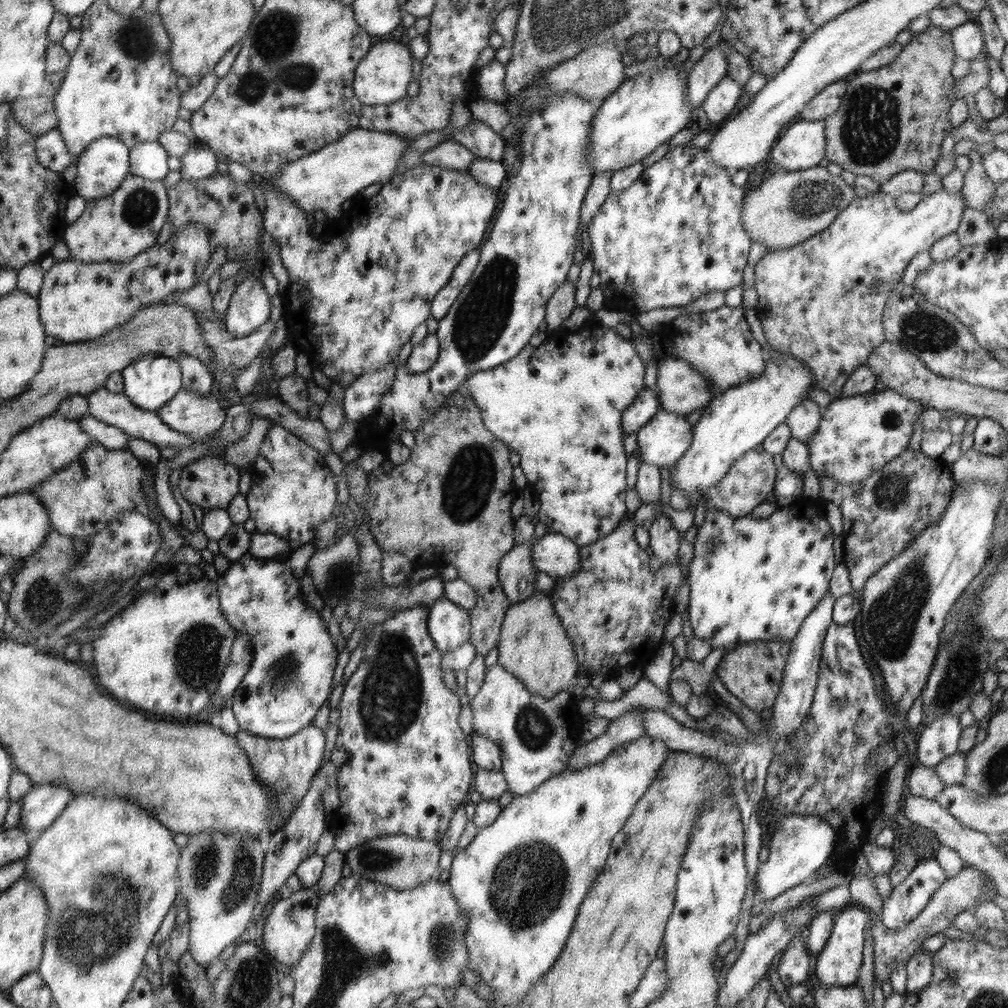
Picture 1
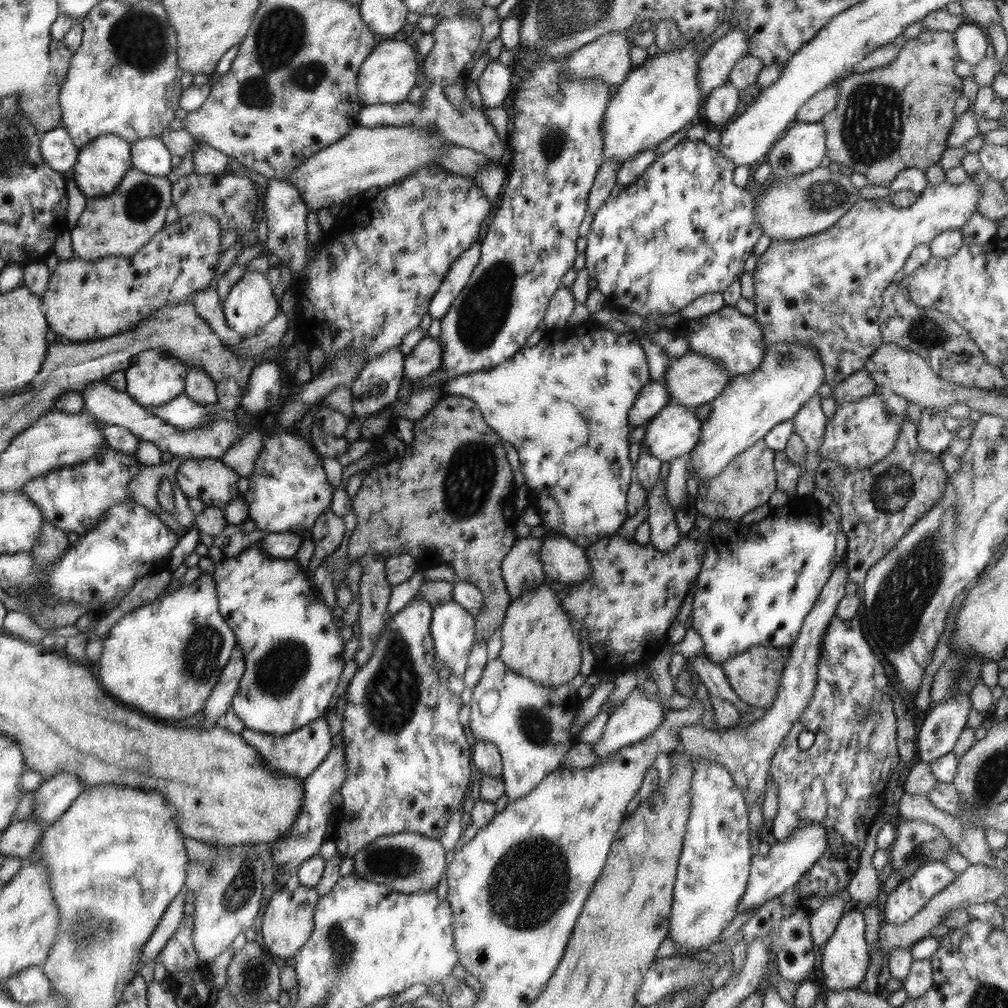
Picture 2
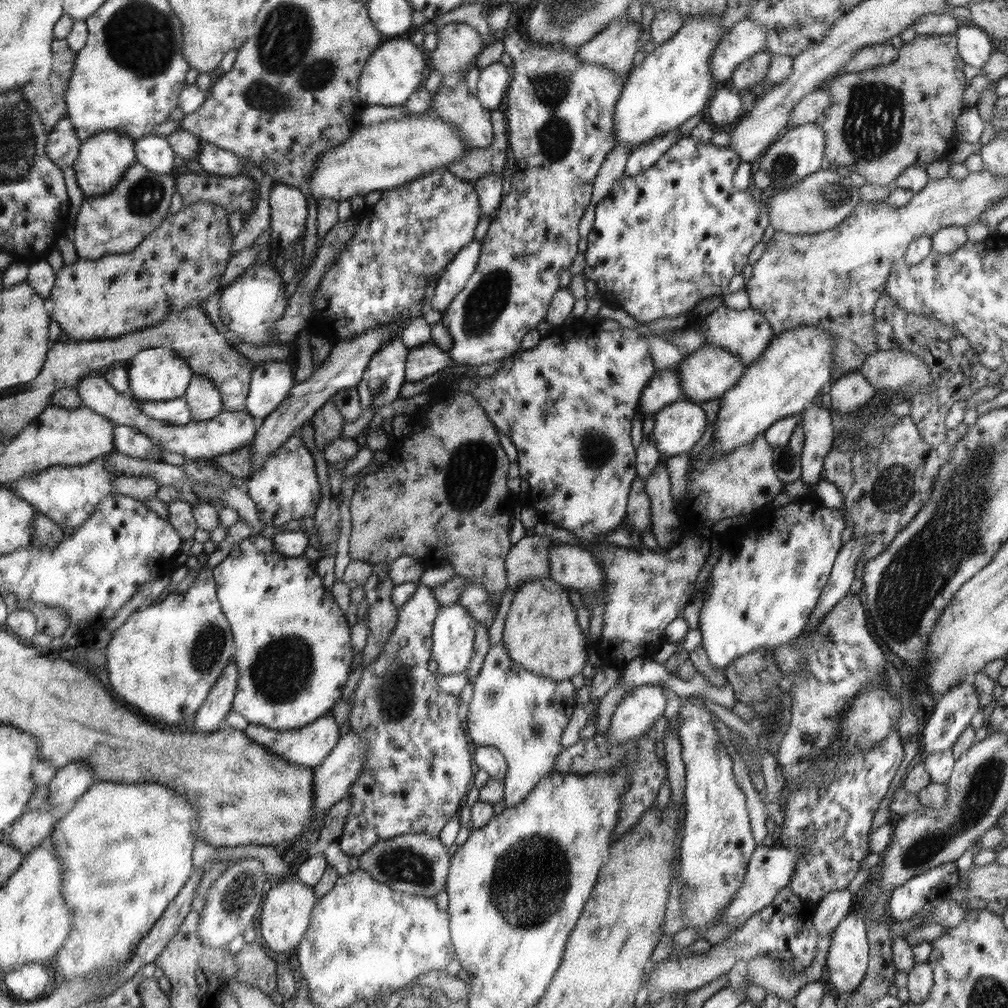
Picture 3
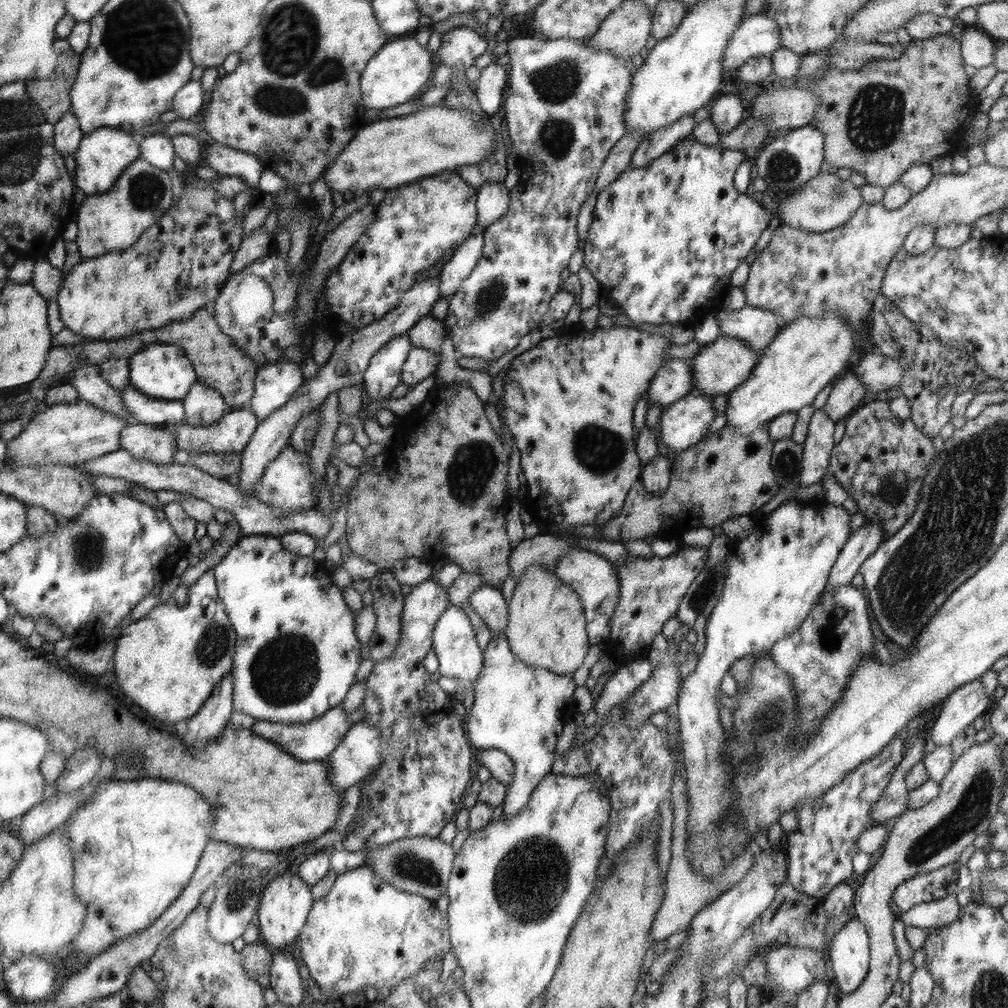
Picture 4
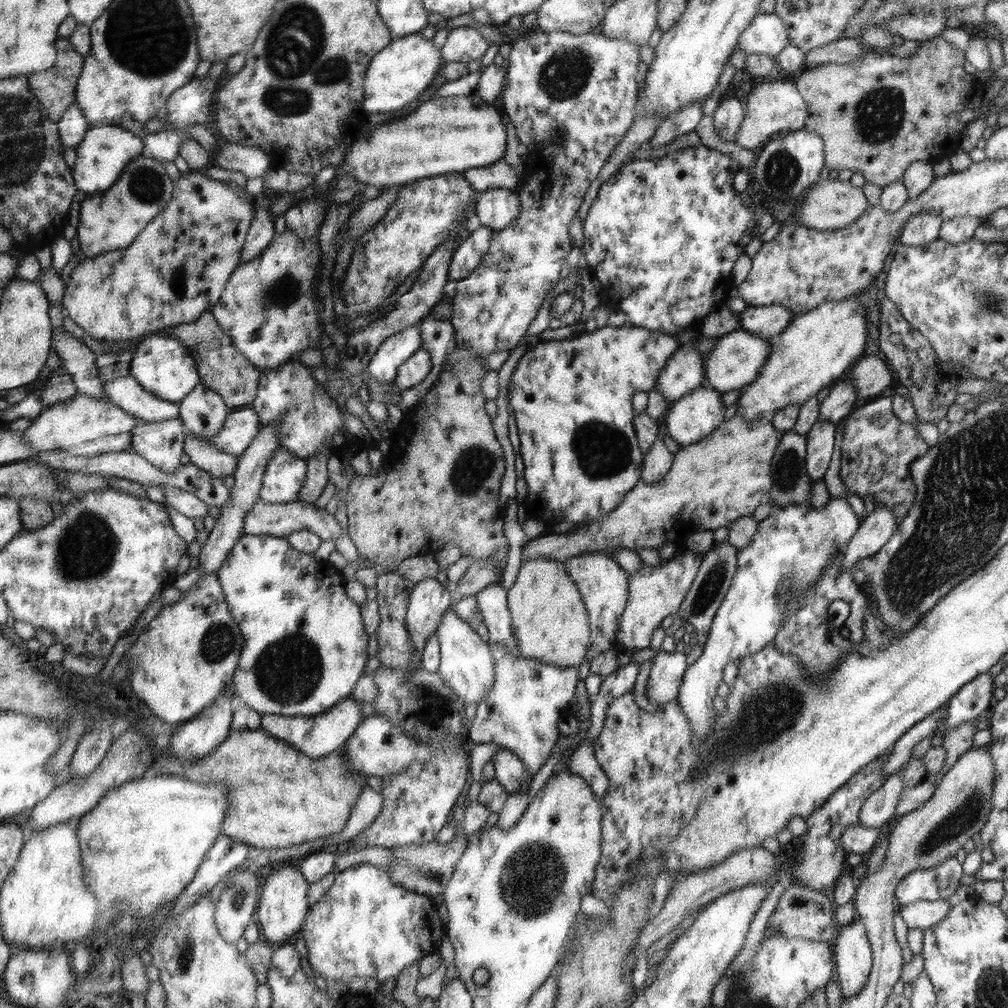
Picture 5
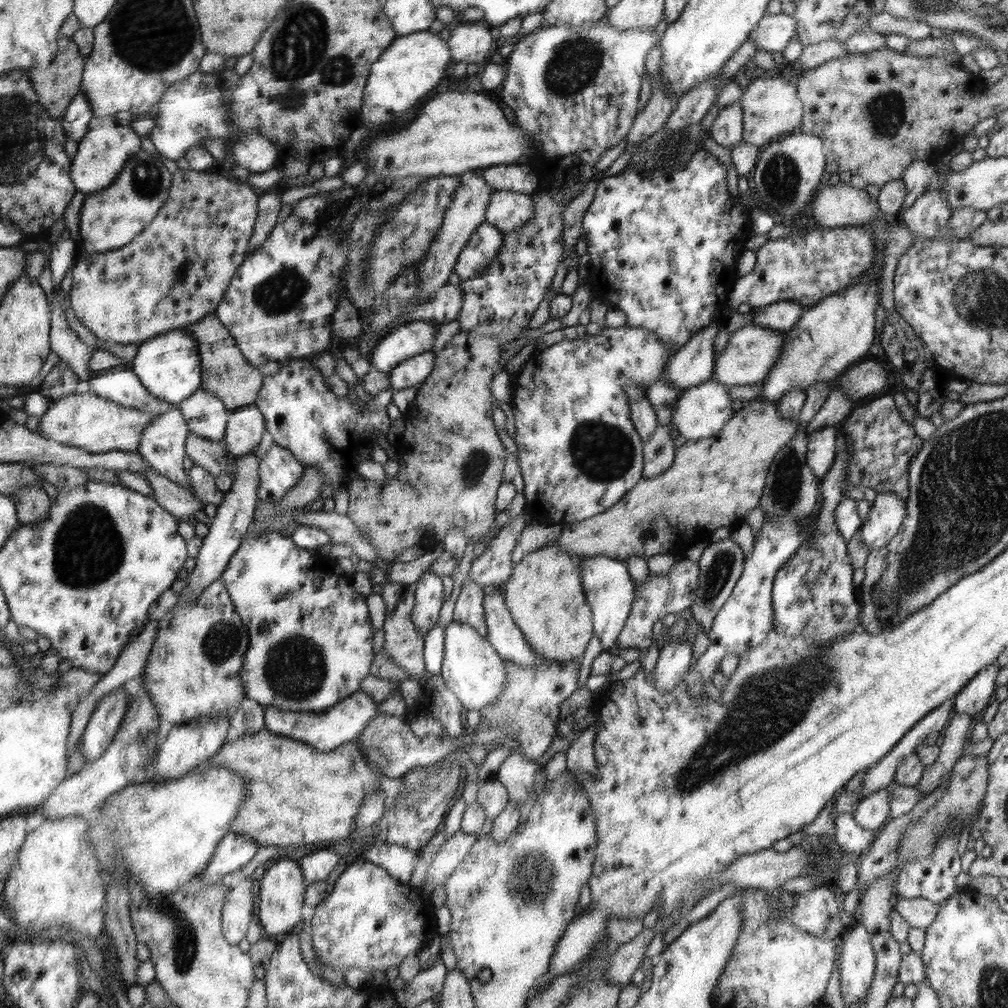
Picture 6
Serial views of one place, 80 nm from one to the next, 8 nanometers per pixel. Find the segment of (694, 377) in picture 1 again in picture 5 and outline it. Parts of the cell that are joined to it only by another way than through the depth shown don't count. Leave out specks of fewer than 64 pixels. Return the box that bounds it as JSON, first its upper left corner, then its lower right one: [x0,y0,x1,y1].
[703,328,771,393]

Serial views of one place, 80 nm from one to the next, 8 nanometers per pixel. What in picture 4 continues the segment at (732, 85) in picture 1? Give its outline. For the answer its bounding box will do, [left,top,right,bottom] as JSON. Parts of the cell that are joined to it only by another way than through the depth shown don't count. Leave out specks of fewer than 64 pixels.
[708,93,745,133]

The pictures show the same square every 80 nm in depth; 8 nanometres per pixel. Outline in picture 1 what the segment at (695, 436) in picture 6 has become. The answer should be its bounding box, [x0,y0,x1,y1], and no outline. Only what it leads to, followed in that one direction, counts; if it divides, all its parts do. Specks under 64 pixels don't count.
[636,409,692,468]

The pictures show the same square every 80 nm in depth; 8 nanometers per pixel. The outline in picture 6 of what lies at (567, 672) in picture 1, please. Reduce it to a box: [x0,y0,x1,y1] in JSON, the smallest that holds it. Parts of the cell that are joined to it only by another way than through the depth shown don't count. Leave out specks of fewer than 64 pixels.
[504,545,593,663]

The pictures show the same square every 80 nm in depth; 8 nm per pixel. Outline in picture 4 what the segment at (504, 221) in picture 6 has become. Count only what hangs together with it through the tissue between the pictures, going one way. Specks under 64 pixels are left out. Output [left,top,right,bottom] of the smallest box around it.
[479,183,510,227]

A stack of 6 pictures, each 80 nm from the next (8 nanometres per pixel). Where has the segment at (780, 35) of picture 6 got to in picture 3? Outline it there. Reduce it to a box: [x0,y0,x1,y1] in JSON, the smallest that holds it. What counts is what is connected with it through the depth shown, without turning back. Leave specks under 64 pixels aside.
[709,19,765,88]

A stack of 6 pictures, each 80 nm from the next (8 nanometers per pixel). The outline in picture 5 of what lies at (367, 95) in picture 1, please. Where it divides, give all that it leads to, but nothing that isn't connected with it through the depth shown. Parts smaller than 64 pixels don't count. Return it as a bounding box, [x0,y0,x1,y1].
[364,33,442,114]

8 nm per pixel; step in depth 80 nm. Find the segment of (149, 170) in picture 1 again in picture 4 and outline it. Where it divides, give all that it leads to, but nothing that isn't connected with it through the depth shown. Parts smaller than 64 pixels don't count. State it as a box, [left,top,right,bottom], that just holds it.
[141,133,176,171]

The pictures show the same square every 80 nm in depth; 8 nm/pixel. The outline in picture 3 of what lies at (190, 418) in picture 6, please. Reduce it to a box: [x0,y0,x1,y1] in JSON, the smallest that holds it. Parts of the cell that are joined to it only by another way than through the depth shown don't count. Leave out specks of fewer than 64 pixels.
[184,372,223,421]

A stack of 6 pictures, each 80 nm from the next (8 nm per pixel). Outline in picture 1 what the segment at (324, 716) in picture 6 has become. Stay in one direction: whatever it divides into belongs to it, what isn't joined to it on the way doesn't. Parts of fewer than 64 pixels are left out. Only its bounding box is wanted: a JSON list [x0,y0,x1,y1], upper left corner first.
[235,724,324,820]

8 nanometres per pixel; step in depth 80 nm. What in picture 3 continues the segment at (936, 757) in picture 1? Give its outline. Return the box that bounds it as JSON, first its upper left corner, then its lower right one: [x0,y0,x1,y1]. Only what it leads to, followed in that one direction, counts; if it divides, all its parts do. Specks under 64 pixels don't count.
[919,680,982,755]

